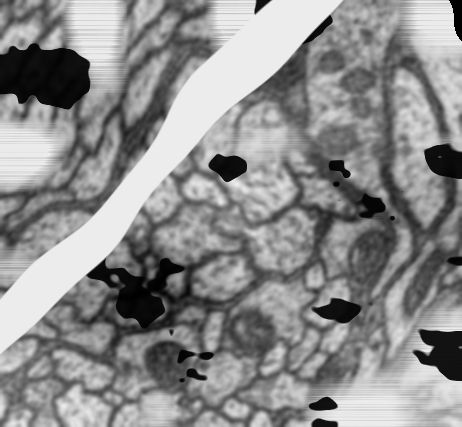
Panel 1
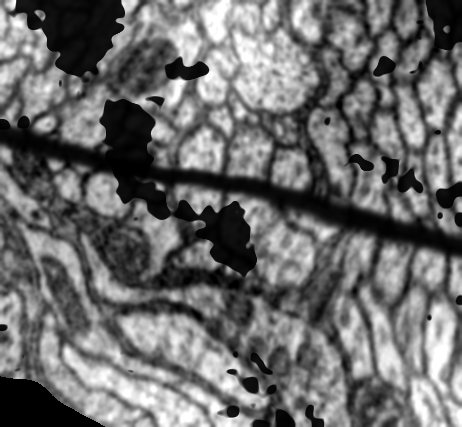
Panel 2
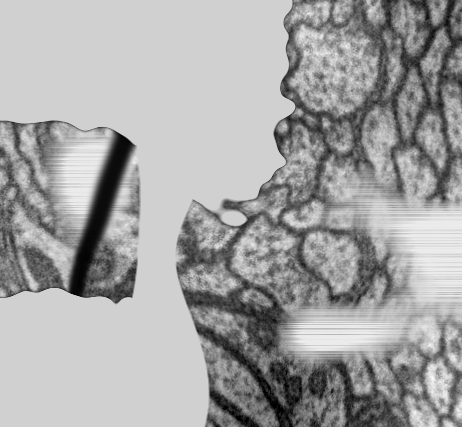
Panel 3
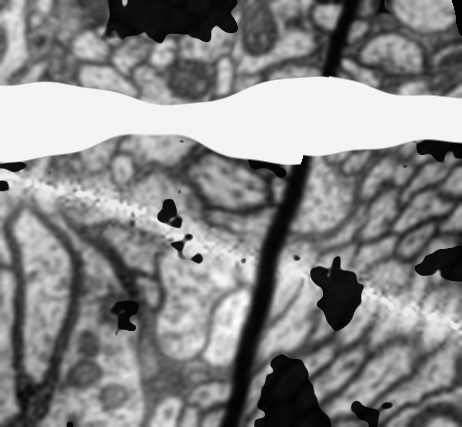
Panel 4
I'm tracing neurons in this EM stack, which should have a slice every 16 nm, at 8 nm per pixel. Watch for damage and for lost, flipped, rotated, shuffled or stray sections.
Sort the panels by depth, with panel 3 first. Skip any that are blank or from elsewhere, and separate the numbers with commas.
3, 4, 1, 2

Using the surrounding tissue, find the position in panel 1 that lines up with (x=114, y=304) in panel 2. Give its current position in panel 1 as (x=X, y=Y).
(x=414, y=236)

